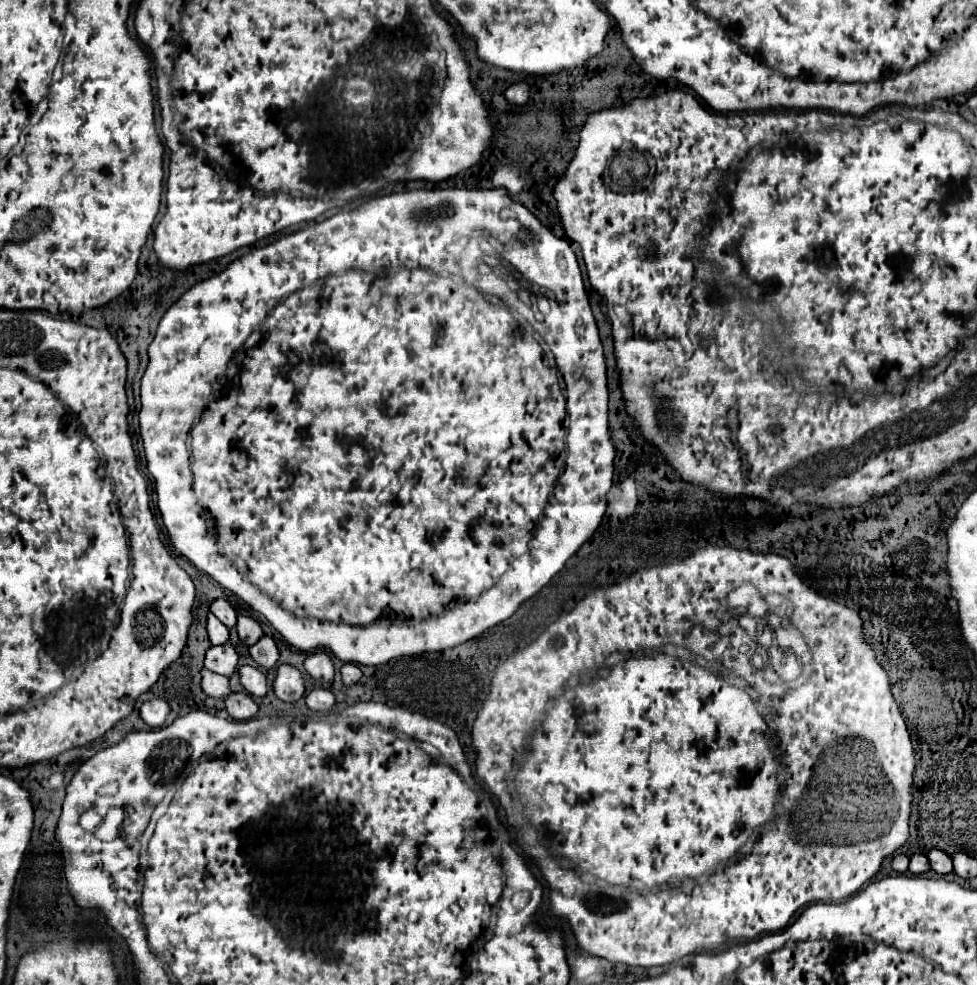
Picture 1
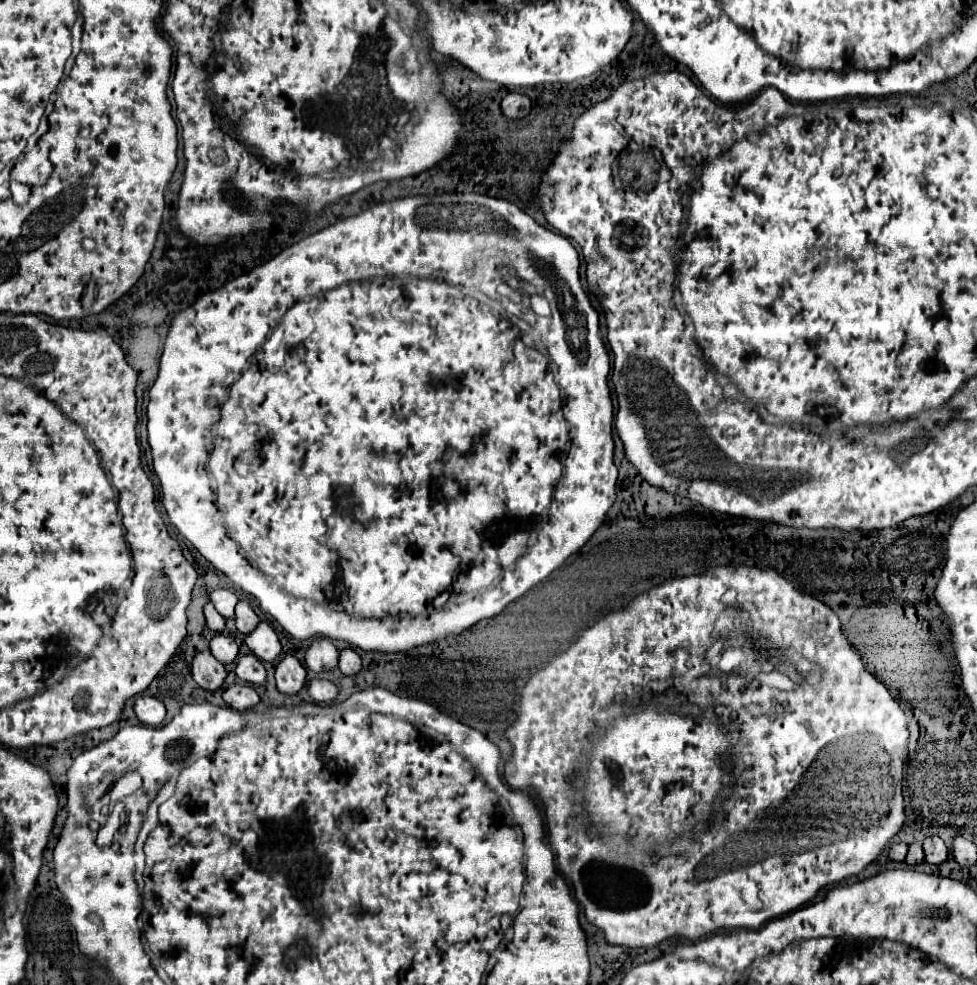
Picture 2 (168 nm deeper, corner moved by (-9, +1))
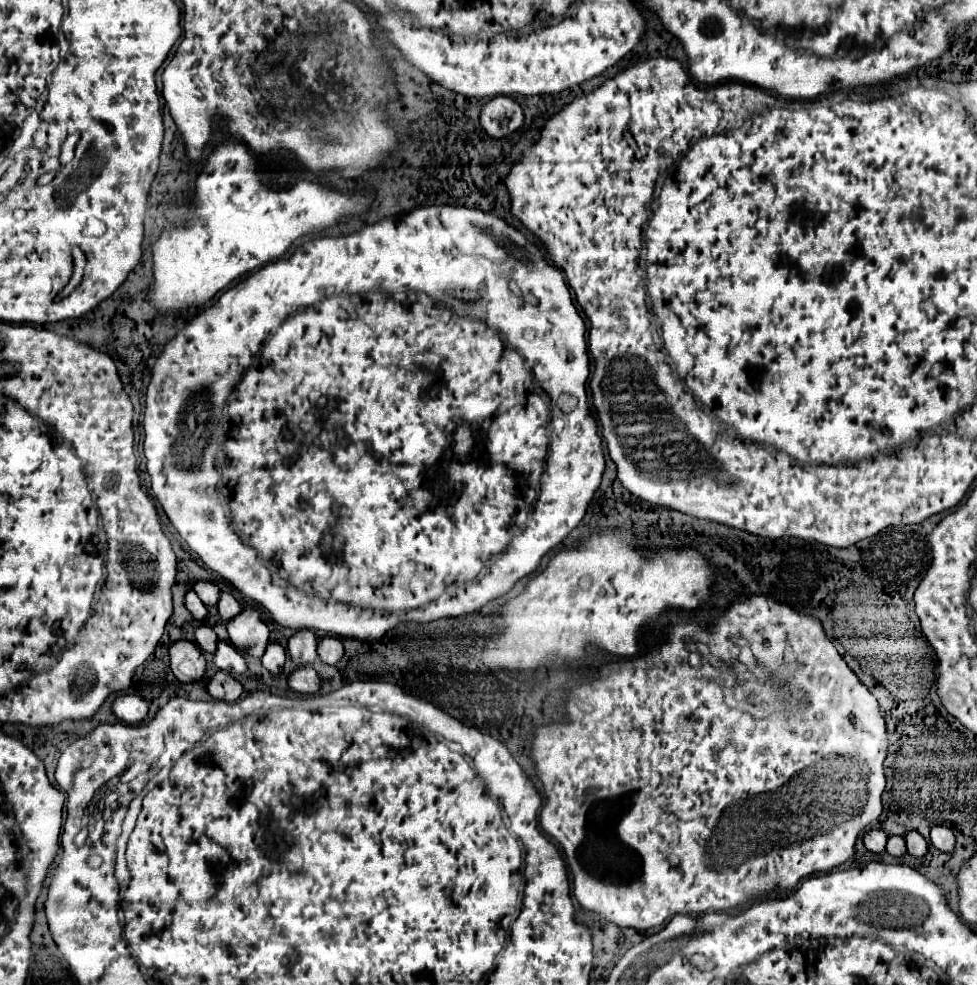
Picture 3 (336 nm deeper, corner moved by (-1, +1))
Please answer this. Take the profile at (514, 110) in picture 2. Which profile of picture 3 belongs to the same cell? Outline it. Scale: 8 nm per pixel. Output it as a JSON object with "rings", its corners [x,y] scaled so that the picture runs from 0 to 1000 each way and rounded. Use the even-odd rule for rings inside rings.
{"rings":[[[505,98],[492,111],[492,127],[503,139],[517,139],[535,127],[535,111],[523,98]]]}

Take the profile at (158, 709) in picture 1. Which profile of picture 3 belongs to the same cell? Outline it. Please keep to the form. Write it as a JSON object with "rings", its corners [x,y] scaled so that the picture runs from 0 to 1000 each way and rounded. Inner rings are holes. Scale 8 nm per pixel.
{"rings":[[[122,706],[118,712],[116,712],[116,724],[126,732],[126,734],[132,734],[132,736],[140,736],[144,734],[148,728],[150,728],[150,722],[153,722],[153,716],[146,708],[142,706]]]}

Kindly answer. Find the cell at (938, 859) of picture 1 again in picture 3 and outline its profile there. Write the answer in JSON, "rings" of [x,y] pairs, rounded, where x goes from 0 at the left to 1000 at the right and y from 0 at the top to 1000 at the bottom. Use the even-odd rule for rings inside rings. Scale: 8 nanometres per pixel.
{"rings":[[[930,844],[926,848],[926,854],[928,854],[928,864],[930,868],[934,870],[945,870],[949,866],[949,854],[945,848],[941,848],[939,844]]]}

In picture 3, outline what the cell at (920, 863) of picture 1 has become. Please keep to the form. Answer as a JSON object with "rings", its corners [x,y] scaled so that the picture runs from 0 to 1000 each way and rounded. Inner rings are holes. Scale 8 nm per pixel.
{"rings":[[[910,850],[910,854],[908,854],[908,866],[914,868],[914,870],[924,870],[928,866],[926,852],[924,850]]]}

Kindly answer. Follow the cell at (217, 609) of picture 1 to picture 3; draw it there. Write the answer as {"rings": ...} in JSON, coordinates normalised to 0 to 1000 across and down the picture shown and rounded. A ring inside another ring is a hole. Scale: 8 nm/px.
{"rings":[[[204,590],[204,592],[200,592],[200,602],[204,604],[204,608],[212,614],[212,616],[220,616],[222,612],[224,612],[224,596],[220,594],[220,592],[216,592],[216,590]]]}

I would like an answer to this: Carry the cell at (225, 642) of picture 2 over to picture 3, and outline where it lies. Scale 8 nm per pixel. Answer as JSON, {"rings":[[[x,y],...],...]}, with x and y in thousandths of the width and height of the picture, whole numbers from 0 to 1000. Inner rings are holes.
{"rings":[[[206,635],[206,637],[202,637],[200,639],[200,651],[202,651],[202,655],[210,661],[210,663],[220,663],[222,661],[222,645],[220,645],[220,641],[218,639],[214,639],[214,637],[210,637],[210,635]]]}

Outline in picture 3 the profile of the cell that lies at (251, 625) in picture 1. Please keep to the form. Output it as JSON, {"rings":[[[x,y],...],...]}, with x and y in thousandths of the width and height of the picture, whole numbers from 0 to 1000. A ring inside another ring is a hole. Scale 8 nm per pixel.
{"rings":[[[226,602],[222,618],[224,618],[224,624],[226,624],[228,630],[234,630],[241,624],[245,624],[245,620],[249,620],[249,616],[245,614],[245,610],[238,604],[234,604],[234,602]]]}

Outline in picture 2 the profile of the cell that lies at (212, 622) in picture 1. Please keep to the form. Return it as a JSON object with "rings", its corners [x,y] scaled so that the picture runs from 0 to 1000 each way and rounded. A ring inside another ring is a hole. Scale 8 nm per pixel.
{"rings":[[[212,612],[210,616],[208,616],[208,624],[210,624],[210,630],[212,630],[212,637],[214,639],[218,639],[218,641],[228,641],[228,637],[230,637],[230,626],[226,626],[222,620],[220,620],[220,616],[218,616],[218,612]]]}

